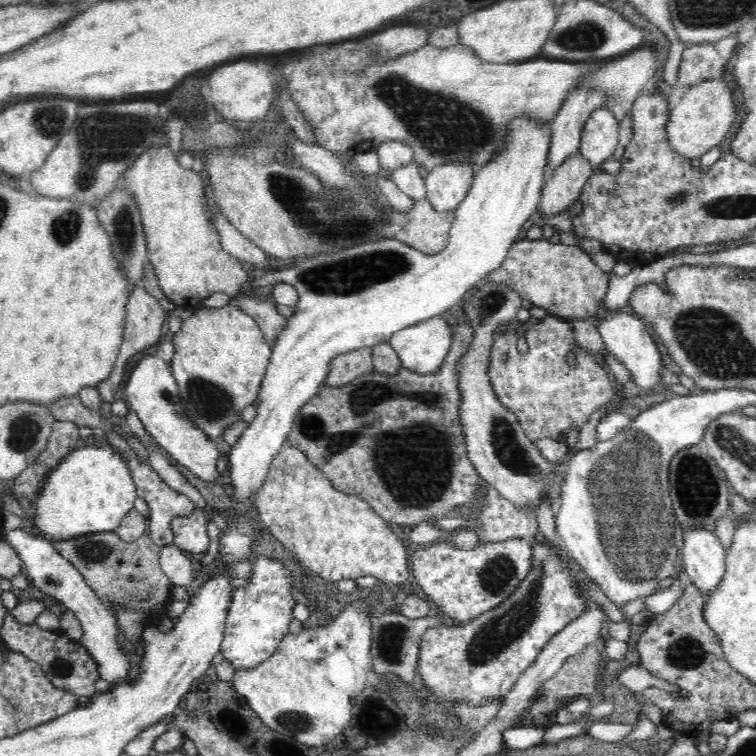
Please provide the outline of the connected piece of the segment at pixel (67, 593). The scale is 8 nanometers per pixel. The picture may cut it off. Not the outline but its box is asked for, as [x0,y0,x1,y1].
[1,530,130,684]

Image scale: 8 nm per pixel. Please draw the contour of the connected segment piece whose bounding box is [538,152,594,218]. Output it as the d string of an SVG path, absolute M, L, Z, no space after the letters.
M578 152L550 172L543 186L538 213L543 218L552 218L570 207L581 195L582 188L593 173L593 166Z

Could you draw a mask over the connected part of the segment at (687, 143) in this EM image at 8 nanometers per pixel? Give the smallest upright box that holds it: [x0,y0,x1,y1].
[670,77,738,159]

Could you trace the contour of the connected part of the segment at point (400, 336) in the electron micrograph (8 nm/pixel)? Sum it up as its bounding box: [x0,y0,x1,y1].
[387,315,452,374]

